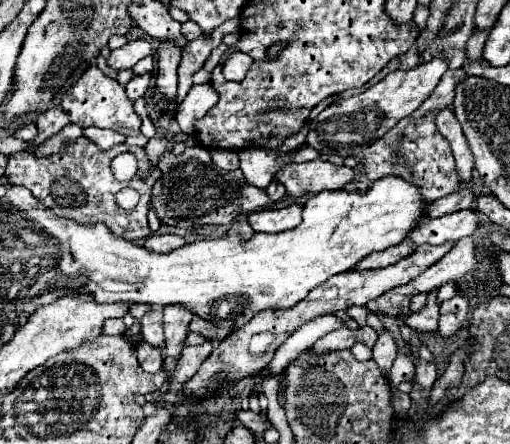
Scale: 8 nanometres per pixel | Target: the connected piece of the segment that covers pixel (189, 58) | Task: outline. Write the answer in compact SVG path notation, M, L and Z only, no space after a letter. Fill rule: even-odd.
M238 16L228 20L228 22L224 22L216 30L212 30L212 34L204 34L204 36L200 36L200 38L196 38L196 40L192 40L188 44L188 50L184 50L182 62L178 66L176 102L184 100L184 96L192 88L192 74L198 72L204 66L204 62L210 56L210 52L222 44L224 34L228 34L228 32L240 32L240 18Z

